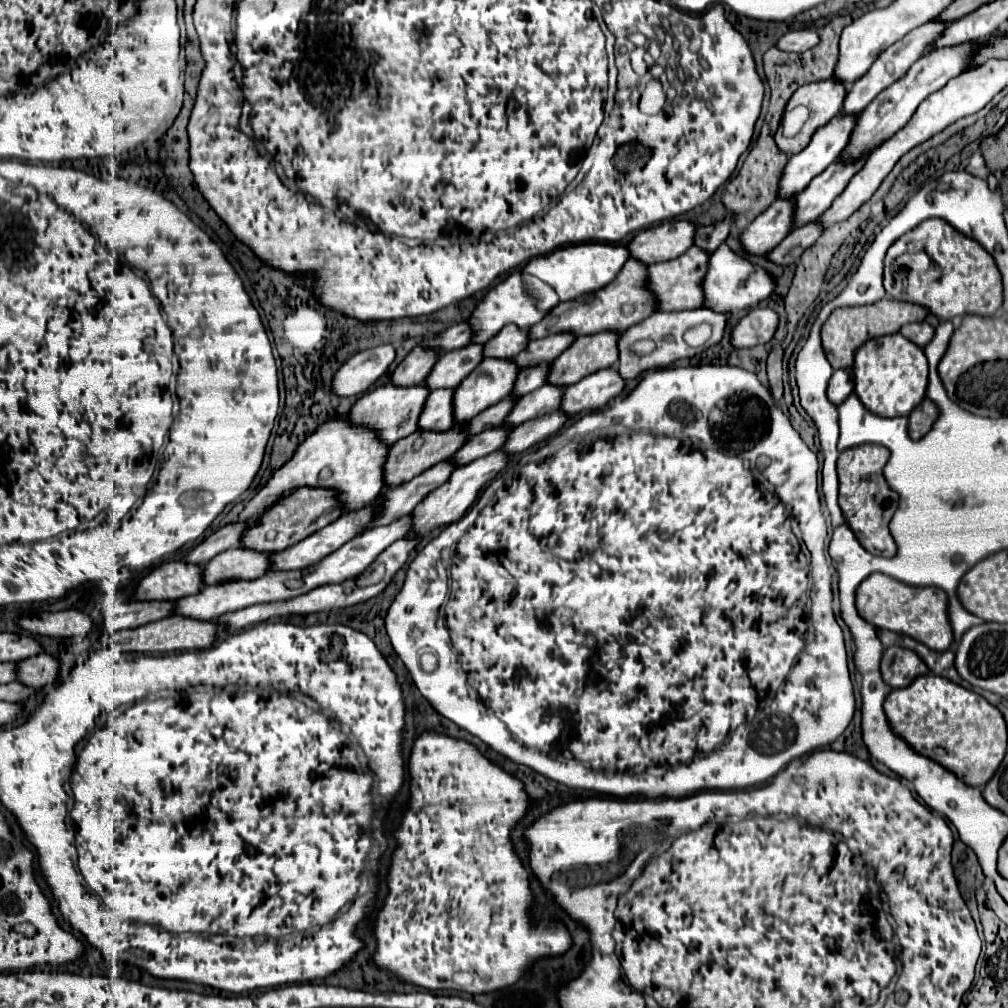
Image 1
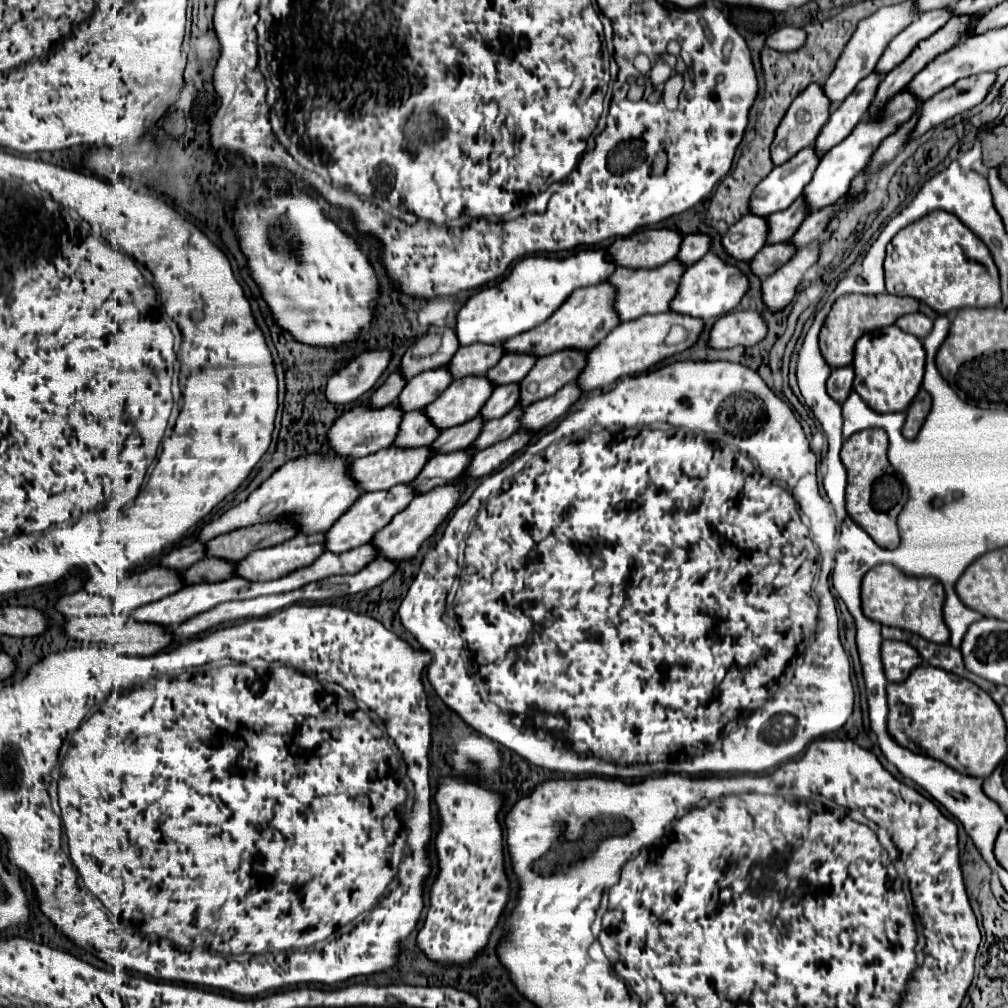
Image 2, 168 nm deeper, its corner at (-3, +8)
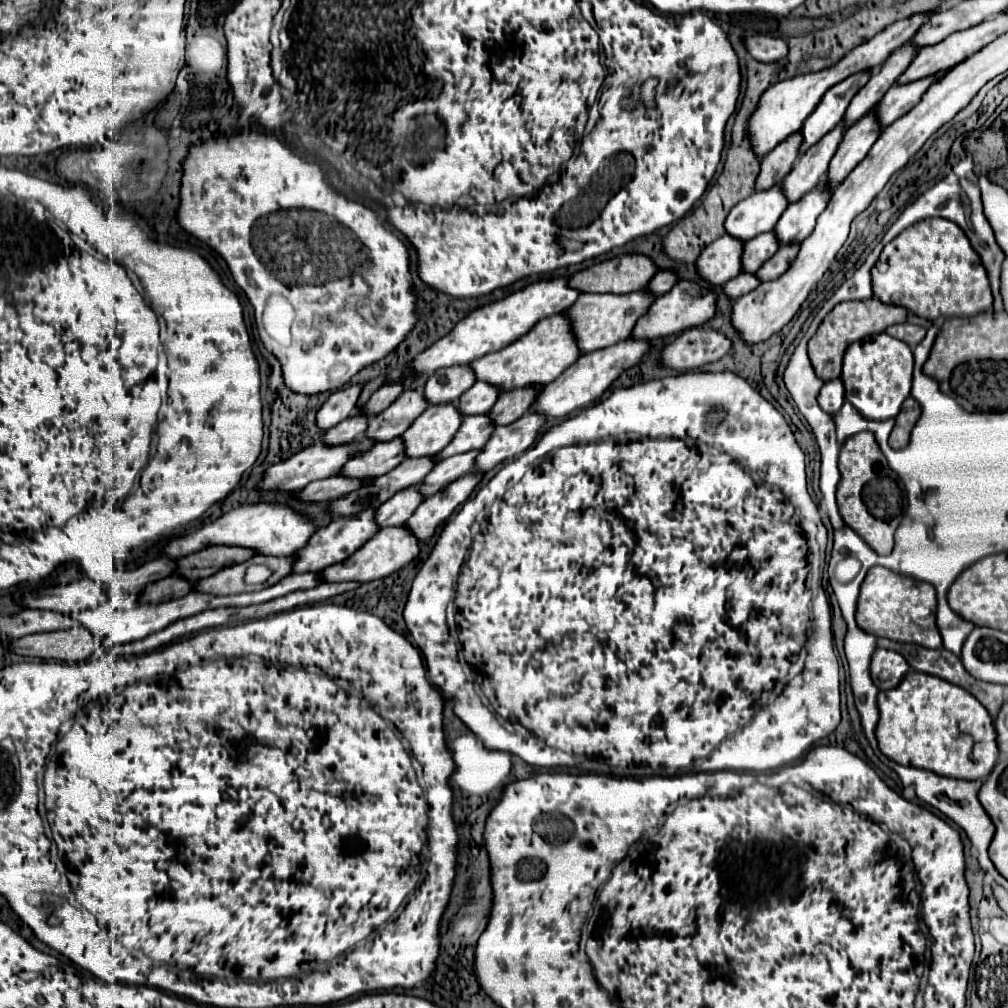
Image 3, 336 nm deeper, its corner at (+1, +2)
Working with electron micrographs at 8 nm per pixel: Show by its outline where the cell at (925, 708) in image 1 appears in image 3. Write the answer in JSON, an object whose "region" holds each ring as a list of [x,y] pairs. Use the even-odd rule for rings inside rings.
{"region":[[[910,670],[896,688],[878,694],[878,710],[878,748],[902,766],[924,768],[950,778],[978,780],[992,770],[998,758],[996,730],[988,710],[972,694],[942,678]]]}

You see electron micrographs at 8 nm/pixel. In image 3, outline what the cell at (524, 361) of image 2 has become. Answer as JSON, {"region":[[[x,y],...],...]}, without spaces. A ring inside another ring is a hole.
{"region":[[[476,382],[468,392],[460,396],[456,408],[462,416],[478,416],[478,414],[486,414],[494,406],[496,398],[498,394],[496,390],[492,390],[492,386],[484,386],[484,382]]]}

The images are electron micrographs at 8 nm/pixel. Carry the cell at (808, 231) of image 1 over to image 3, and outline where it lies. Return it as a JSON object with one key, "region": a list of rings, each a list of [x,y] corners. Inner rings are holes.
{"region":[[[738,274],[736,278],[728,280],[728,282],[722,286],[722,290],[724,290],[724,294],[726,294],[730,300],[738,300],[740,296],[752,292],[758,284],[760,284],[760,282],[758,282],[758,278],[756,278],[754,274]]]}

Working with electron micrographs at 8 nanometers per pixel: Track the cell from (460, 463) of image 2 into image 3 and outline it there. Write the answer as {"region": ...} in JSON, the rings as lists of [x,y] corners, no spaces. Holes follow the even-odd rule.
{"region":[[[414,488],[400,490],[400,494],[394,494],[388,502],[384,502],[384,506],[376,510],[374,522],[378,524],[378,528],[404,526],[420,502],[422,498]]]}

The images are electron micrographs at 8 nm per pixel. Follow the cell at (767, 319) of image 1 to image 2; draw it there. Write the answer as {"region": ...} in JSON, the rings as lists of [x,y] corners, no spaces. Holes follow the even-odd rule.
{"region":[[[740,310],[722,316],[712,332],[708,344],[712,348],[734,348],[734,346],[754,346],[762,342],[768,334],[768,324],[756,310]]]}

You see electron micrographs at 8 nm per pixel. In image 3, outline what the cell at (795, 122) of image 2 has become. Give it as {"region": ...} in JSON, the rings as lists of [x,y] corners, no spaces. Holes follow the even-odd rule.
{"region":[[[792,134],[788,142],[782,142],[772,150],[772,154],[766,154],[766,158],[760,162],[760,174],[756,178],[756,190],[770,190],[778,186],[788,170],[792,170],[794,160],[798,158],[798,146],[800,146],[800,134]]]}

